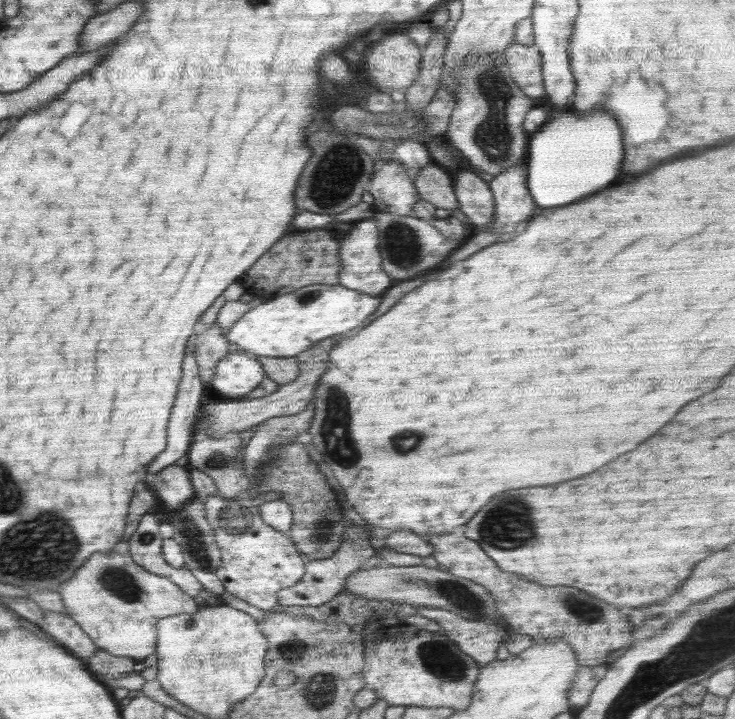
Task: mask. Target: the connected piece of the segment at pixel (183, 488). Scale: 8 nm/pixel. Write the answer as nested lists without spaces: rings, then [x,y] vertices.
[[[176,464],[166,466],[158,474],[147,476],[146,482],[150,482],[148,488],[154,491],[168,510],[184,508],[184,504],[198,495],[191,483],[188,467]]]

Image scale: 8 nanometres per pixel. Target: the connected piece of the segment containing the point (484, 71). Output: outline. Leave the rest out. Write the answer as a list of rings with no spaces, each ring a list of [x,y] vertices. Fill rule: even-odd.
[[[504,50],[480,54],[476,60],[466,56],[464,63],[466,66],[460,70],[462,82],[458,86],[456,106],[446,135],[452,147],[466,159],[468,166],[496,177],[526,159],[530,135],[522,126],[526,113],[534,108],[533,99],[524,95],[513,82]]]

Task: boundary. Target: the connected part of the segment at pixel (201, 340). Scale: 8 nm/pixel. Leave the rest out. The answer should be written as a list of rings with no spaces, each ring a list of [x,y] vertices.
[[[220,326],[211,327],[199,334],[196,338],[194,350],[198,376],[203,384],[210,385],[214,378],[216,362],[222,360],[231,350],[231,345],[226,342]]]

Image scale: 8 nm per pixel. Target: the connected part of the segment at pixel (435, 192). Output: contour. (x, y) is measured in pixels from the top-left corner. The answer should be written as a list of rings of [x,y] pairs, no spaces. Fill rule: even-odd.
[[[428,164],[413,180],[420,199],[430,202],[436,209],[447,210],[450,214],[459,209],[453,188],[454,180],[440,167]]]

